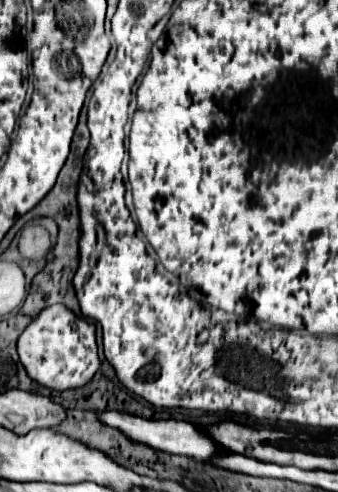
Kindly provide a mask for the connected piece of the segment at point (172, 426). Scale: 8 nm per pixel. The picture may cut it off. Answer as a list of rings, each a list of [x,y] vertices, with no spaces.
[[[98,411],[96,417],[104,425],[120,429],[128,439],[134,439],[134,441],[144,443],[148,447],[154,447],[158,451],[186,455],[186,457],[192,457],[196,461],[208,461],[214,453],[220,453],[220,449],[214,445],[214,441],[210,441],[210,437],[206,437],[206,433],[202,433],[196,425],[186,423],[186,421],[176,421],[176,419],[156,421],[156,419],[144,419],[144,417],[130,415],[130,413],[120,413],[120,411]]]

